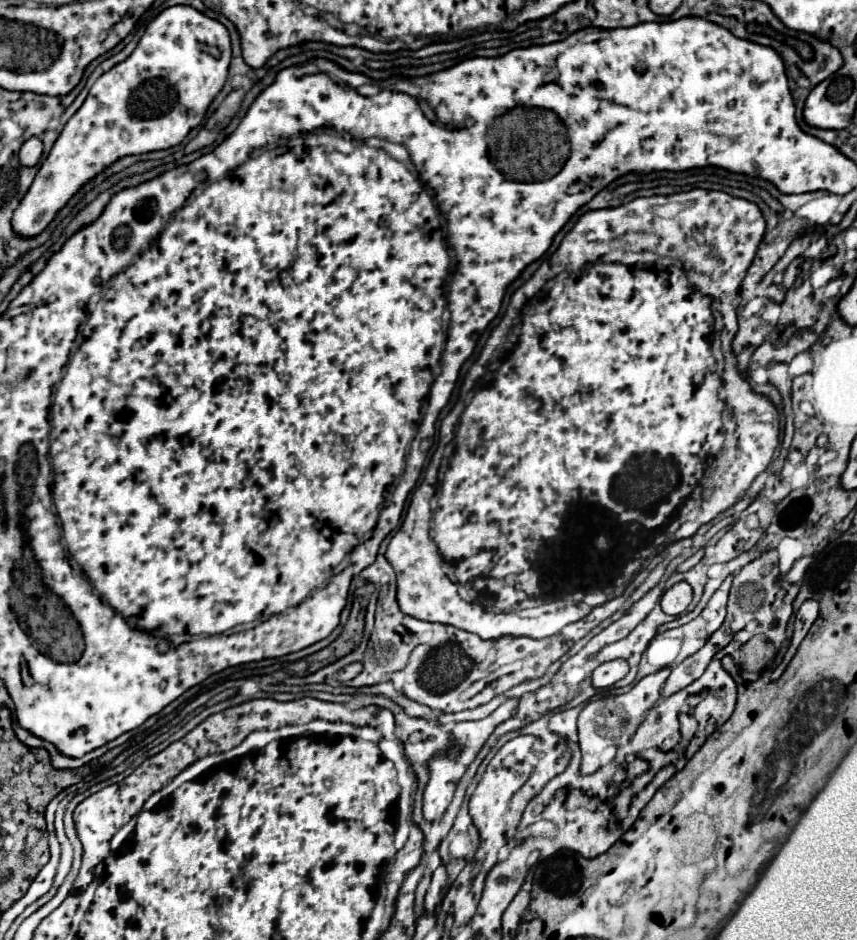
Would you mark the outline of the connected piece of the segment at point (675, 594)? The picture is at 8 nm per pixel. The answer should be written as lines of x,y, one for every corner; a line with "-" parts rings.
677,582
673,588
669,588
663,598
661,598
661,608
665,614
673,614
679,616
681,612
685,612
685,608
689,606
693,598
693,588
687,582

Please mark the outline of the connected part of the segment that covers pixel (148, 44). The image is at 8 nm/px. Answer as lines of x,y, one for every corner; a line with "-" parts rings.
191,6
163,10
147,26
133,54
99,76
83,106
65,124
29,192
13,212
13,232
21,238
39,236
73,194
115,160
181,144
189,130
201,124
209,104
223,88
229,62
231,40
221,22

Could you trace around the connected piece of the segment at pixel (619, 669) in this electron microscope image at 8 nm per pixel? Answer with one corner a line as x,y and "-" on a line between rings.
625,660
605,662
593,672
593,686
595,688
609,688
615,682
619,682
627,672
629,672
629,664

